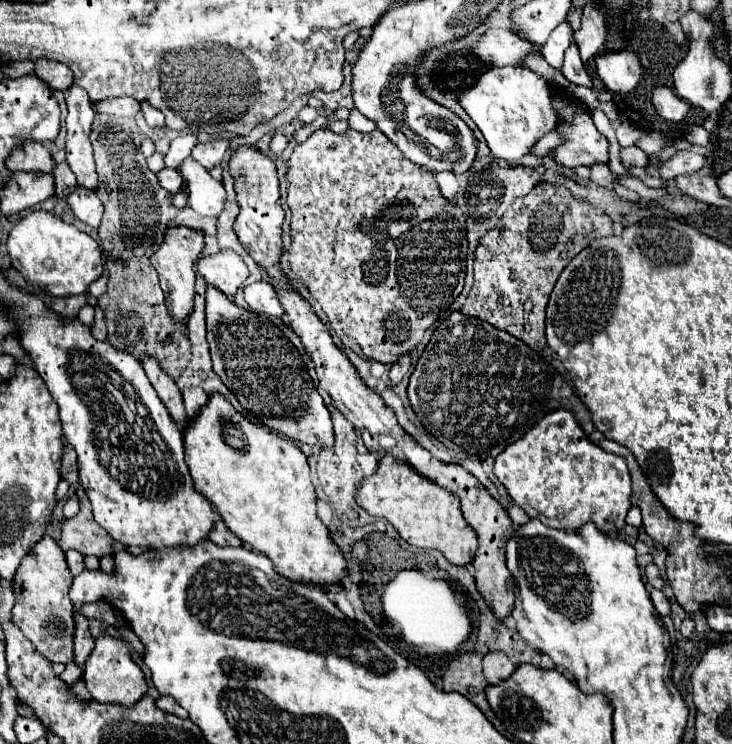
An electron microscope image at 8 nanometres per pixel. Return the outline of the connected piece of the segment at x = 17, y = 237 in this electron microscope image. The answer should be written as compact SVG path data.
M34 210L12 226L8 236L8 254L12 266L28 282L40 286L50 296L82 294L102 276L102 254L96 240L48 210Z

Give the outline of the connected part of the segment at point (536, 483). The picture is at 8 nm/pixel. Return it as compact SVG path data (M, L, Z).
M570 410L546 414L546 418L534 424L520 440L508 444L504 452L496 456L494 476L504 484L514 504L550 528L574 530L590 520L602 532L620 530L632 506L632 484L626 460L592 444Z

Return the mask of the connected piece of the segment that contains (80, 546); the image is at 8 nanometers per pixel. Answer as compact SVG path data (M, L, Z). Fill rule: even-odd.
M82 488L76 490L76 496L80 500L80 512L78 516L62 522L62 534L58 540L58 546L62 550L74 548L82 552L84 556L106 556L112 554L112 538L106 534L102 526L98 526L92 518L92 508L86 492Z

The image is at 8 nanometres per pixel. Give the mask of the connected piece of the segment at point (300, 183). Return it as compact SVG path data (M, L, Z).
M316 130L304 144L298 144L290 156L288 170L288 208L292 212L290 222L290 268L298 280L304 282L314 300L322 306L328 316L330 328L340 336L342 344L362 358L372 358L382 364L394 364L402 354L410 352L424 336L426 328L438 320L442 312L446 312L464 286L466 272L466 216L458 204L446 200L434 180L434 174L424 170L422 166L404 158L404 154L380 132L374 130L370 134L362 134L356 130L346 130L344 134L336 134L332 130Z

